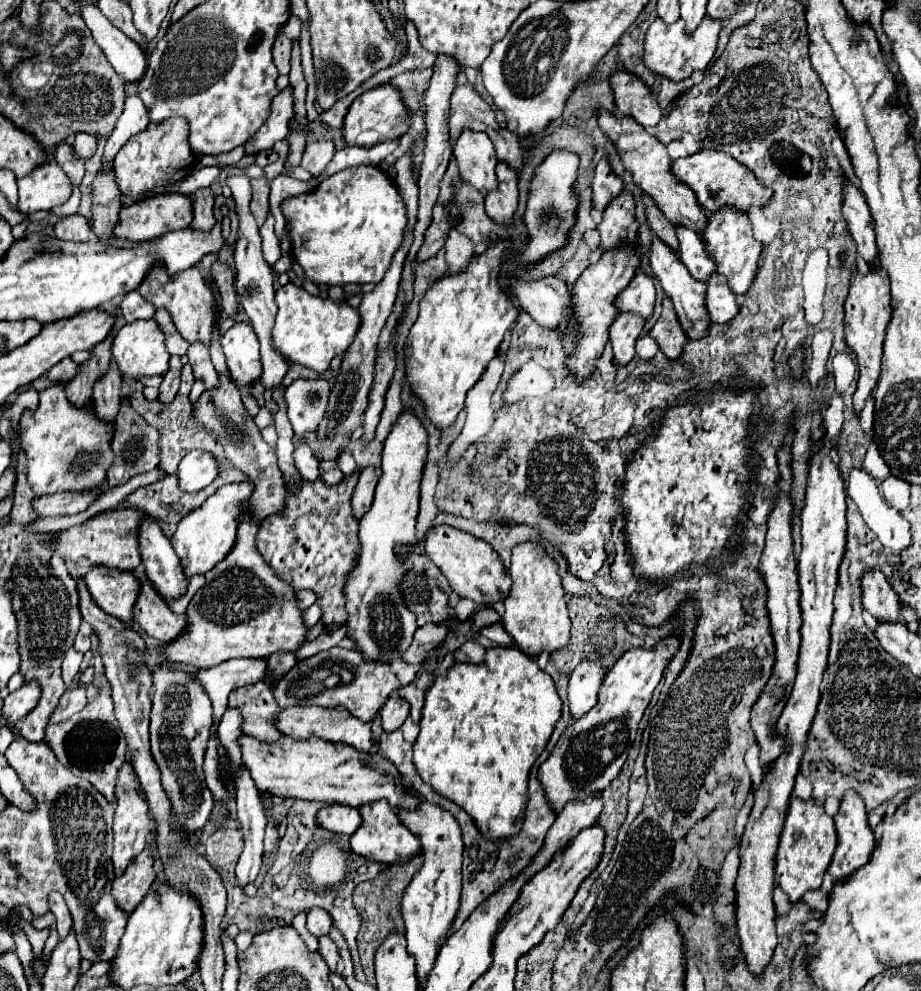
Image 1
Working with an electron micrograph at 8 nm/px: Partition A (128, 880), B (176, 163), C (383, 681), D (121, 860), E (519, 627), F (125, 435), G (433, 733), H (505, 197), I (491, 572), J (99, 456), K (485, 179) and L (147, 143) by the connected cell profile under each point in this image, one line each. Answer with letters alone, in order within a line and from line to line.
A
B L
C
D
E
F
G
H
I
J
K

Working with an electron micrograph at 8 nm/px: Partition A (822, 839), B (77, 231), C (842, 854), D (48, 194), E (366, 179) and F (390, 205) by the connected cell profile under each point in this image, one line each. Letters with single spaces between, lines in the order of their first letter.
A
B
C
D
E F

